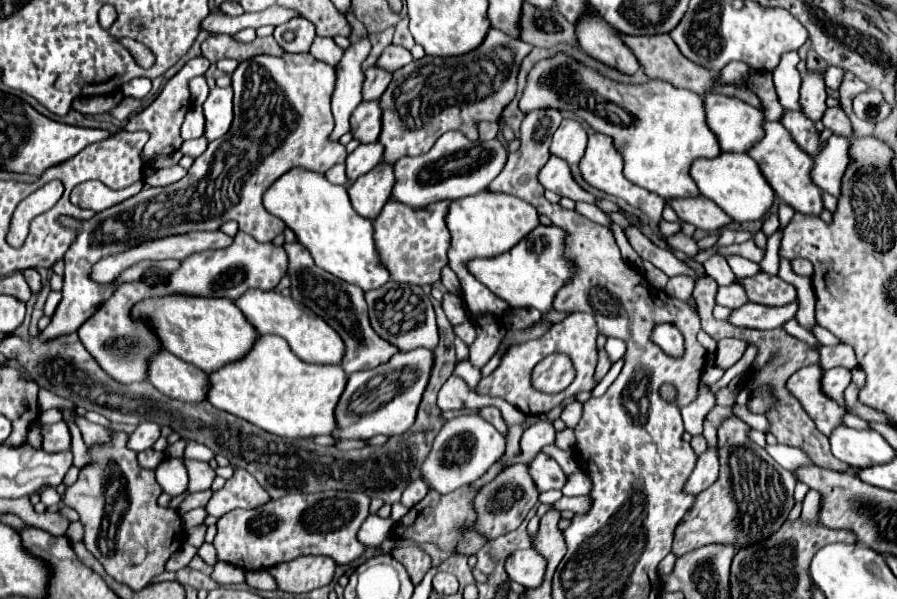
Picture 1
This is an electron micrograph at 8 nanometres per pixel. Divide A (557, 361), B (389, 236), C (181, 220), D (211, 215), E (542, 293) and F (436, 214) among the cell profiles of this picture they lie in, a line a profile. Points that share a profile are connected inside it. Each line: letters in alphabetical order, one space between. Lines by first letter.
A
B F
C D
E

